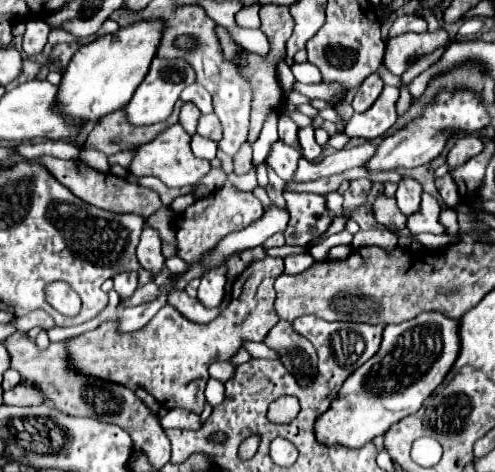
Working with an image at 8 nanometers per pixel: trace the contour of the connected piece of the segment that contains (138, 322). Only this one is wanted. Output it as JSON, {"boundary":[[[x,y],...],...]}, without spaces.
{"boundary":[[[161,288],[161,292],[163,292],[163,296],[159,296],[159,300],[125,308],[117,320],[117,332],[129,334],[129,332],[143,328],[167,304],[167,292],[163,288]]]}

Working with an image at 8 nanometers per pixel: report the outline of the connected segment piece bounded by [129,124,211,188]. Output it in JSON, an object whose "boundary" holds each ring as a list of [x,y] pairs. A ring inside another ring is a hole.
{"boundary":[[[179,124],[165,128],[151,142],[141,144],[137,148],[137,152],[131,160],[131,166],[129,166],[131,174],[135,174],[135,176],[157,176],[169,188],[181,188],[181,186],[197,184],[211,170],[211,164],[205,160],[195,160],[195,156],[191,156],[189,142],[191,142],[191,136]]]}

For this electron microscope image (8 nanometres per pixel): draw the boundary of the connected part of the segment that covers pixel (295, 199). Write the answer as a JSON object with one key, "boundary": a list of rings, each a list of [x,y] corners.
{"boundary":[[[285,190],[283,198],[291,216],[285,230],[287,244],[309,244],[329,228],[333,218],[329,216],[321,194]]]}

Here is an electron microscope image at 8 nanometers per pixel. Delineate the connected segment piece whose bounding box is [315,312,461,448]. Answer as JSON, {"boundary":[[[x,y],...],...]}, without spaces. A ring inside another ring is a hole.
{"boundary":[[[423,312],[413,320],[389,324],[383,332],[379,352],[359,366],[341,386],[335,404],[315,422],[321,444],[343,444],[359,448],[379,434],[385,434],[395,422],[415,414],[431,392],[443,382],[461,350],[459,320],[439,312]]]}

